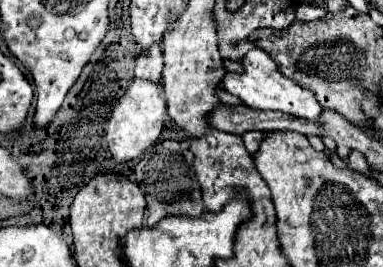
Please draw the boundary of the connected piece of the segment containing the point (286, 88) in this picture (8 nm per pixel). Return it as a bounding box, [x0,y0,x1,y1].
[223,49,323,123]

